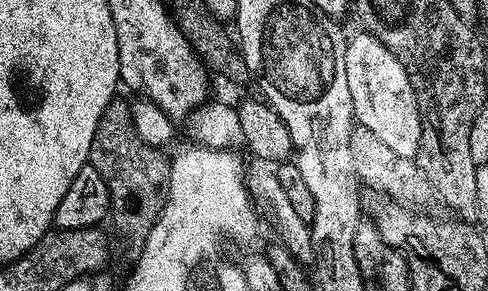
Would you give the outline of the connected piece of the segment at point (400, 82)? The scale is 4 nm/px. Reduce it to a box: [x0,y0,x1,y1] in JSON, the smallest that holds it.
[345,30,424,157]

